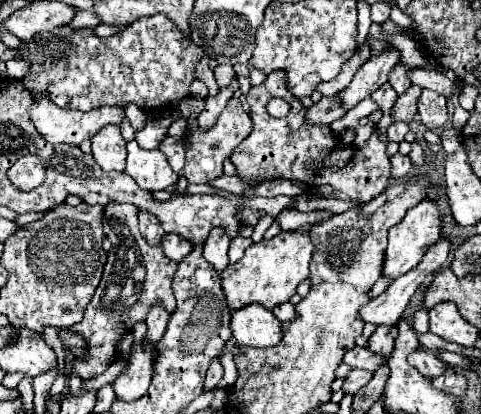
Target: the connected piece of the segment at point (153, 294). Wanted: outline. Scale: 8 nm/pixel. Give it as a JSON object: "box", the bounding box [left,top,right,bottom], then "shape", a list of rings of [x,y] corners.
{"box":[64,202,176,378],"shape":[[[110,202],[104,206],[106,220],[104,220],[104,232],[108,240],[112,242],[112,250],[108,252],[102,284],[98,284],[86,314],[80,324],[74,324],[70,330],[82,334],[88,342],[88,352],[80,360],[76,358],[72,364],[72,370],[64,368],[64,374],[70,372],[78,374],[80,378],[90,378],[102,374],[118,356],[118,344],[120,340],[134,332],[134,326],[146,320],[146,314],[154,304],[168,308],[168,312],[174,312],[176,298],[172,292],[172,276],[176,272],[174,260],[166,258],[162,252],[162,246],[148,246],[146,240],[138,232],[138,218],[136,218],[136,206],[132,204],[120,204]]]}

